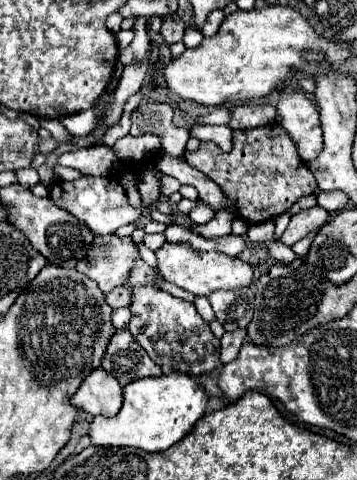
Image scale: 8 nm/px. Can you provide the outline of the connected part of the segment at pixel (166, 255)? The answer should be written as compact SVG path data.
M169 242L163 248L159 248L155 254L163 278L195 296L209 296L209 292L215 290L249 288L253 284L253 266L241 260L239 256L231 258L221 252L199 252L193 250L189 244L169 244Z

